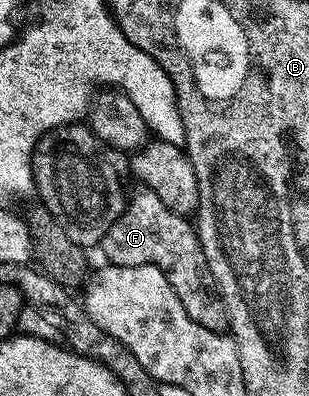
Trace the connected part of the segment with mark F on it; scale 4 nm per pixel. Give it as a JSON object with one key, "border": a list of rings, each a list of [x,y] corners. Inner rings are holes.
{"border":[[[144,188],[138,191],[134,198],[132,195],[126,201],[125,210],[103,236],[99,250],[115,266],[159,268],[167,276],[171,288],[175,288],[191,320],[203,324],[203,328],[211,328],[211,332],[228,331],[229,313],[225,301],[221,299],[217,281],[209,271],[196,225],[186,215],[176,214],[167,204],[163,204],[163,200],[155,192]]]}

